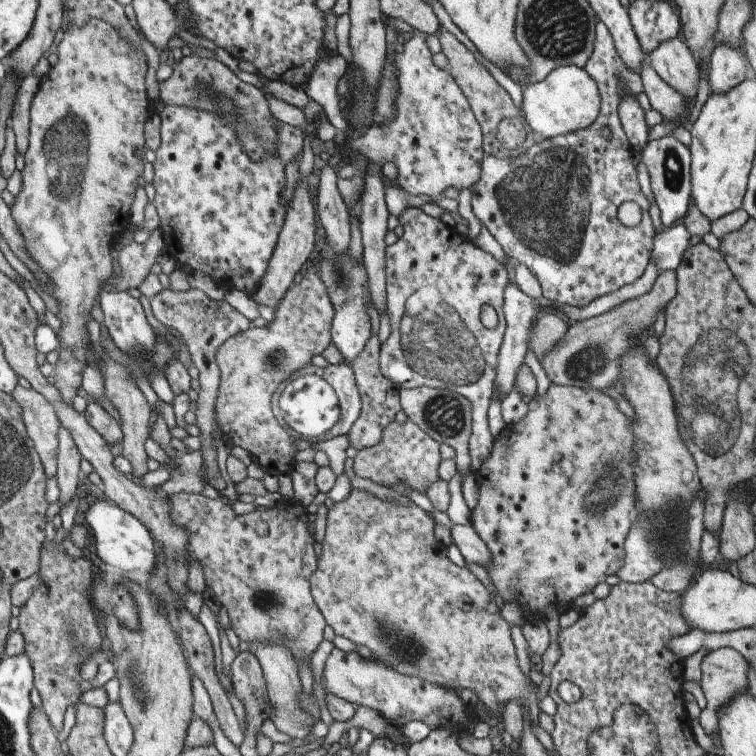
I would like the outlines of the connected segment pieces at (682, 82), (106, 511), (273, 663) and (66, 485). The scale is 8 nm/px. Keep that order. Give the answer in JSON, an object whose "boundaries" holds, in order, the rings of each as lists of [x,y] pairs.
{"boundaries":[[[[683,36],[666,40],[648,55],[659,81],[670,84],[682,96],[695,98],[698,92],[699,70]]],[[[109,499],[94,500],[94,504],[88,508],[85,514],[87,526],[92,534],[92,547],[102,562],[116,566],[120,570],[141,570],[152,574],[156,566],[157,542],[152,538],[151,532],[132,514],[120,510],[116,504]]],[[[260,644],[260,646],[254,646],[252,650],[254,650],[254,654],[262,666],[264,680],[268,686],[268,698],[270,698],[271,703],[270,719],[280,732],[288,734],[293,739],[306,739],[318,720],[314,720],[298,704],[298,694],[302,694],[303,690],[300,677],[298,677],[296,658],[292,656],[290,648],[284,644]]],[[[62,424],[58,426],[58,438],[58,468],[55,475],[58,478],[60,502],[62,502],[62,506],[66,506],[74,498],[74,494],[76,494],[78,480],[80,480],[78,472],[81,470],[83,456],[80,454],[80,450],[78,450],[72,434]]]]}

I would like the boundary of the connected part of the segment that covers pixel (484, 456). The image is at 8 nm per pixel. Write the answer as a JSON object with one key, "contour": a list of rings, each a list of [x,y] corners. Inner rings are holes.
{"contour":[[[406,208],[402,214],[399,216],[399,224],[403,227],[403,234],[398,237],[398,241],[394,244],[387,246],[386,256],[384,256],[385,262],[385,290],[386,290],[386,311],[390,319],[390,336],[386,340],[386,344],[380,345],[380,358],[379,365],[382,374],[395,383],[399,388],[404,387],[407,389],[415,389],[422,387],[432,386],[434,389],[450,389],[455,390],[460,395],[464,396],[470,400],[472,404],[472,432],[469,438],[469,455],[470,455],[470,468],[471,472],[475,473],[480,470],[480,466],[488,460],[490,453],[492,452],[492,447],[495,441],[494,436],[492,436],[490,429],[488,428],[488,421],[486,418],[486,413],[488,412],[488,406],[490,406],[490,398],[492,398],[493,388],[494,388],[494,378],[496,378],[496,366],[498,366],[498,352],[500,352],[500,346],[502,346],[502,341],[504,338],[504,333],[506,332],[506,319],[503,311],[503,296],[506,286],[508,286],[508,272],[505,266],[498,262],[492,254],[485,252],[481,248],[473,245],[472,242],[466,240],[455,227],[450,227],[439,218],[434,218],[423,212],[421,208]],[[484,304],[490,304],[494,310],[496,310],[498,315],[498,325],[495,328],[486,328],[482,325],[480,321],[481,307]]]}

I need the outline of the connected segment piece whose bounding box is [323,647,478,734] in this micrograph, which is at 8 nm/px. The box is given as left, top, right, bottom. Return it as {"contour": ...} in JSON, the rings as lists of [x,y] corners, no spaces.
{"contour":[[[335,647],[330,656],[326,660],[326,666],[324,668],[324,692],[325,694],[334,694],[359,706],[368,706],[373,710],[378,710],[385,720],[402,730],[410,721],[422,721],[430,730],[436,730],[437,728],[450,728],[457,732],[466,729],[466,724],[472,722],[475,724],[478,722],[476,715],[476,709],[470,705],[464,704],[460,698],[460,692],[456,690],[448,690],[448,688],[442,688],[438,684],[432,684],[432,682],[426,682],[422,680],[420,676],[408,676],[408,674],[400,674],[388,666],[384,666],[386,662],[380,662],[372,657],[368,660],[362,658],[356,651],[345,652]]]}

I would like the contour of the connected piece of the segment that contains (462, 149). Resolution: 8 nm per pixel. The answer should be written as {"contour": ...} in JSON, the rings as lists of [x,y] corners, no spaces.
{"contour":[[[414,28],[410,40],[403,44],[402,54],[388,52],[398,72],[394,122],[382,128],[373,124],[358,138],[350,135],[340,154],[349,163],[360,155],[380,166],[392,162],[398,168],[394,184],[412,196],[436,198],[446,188],[460,191],[472,188],[480,180],[485,152],[480,124],[451,72],[434,65],[427,35]]]}

